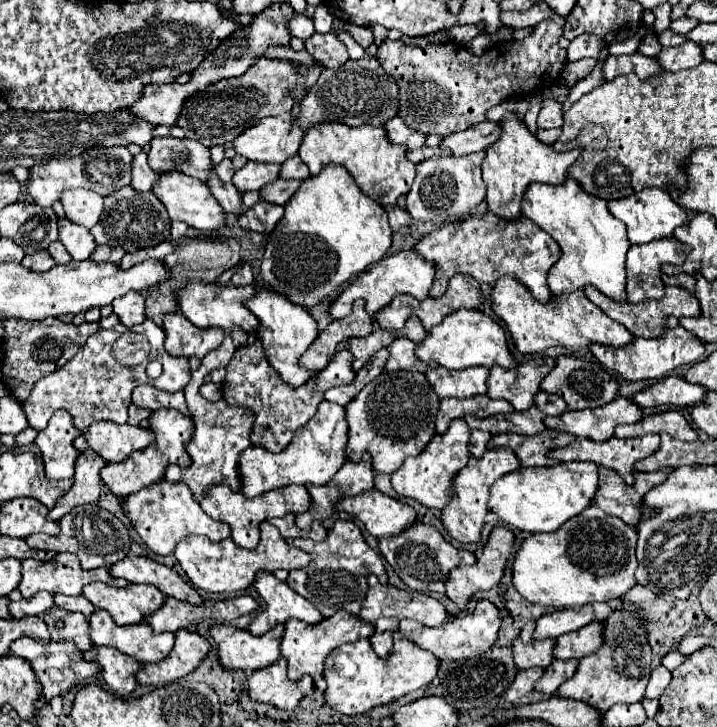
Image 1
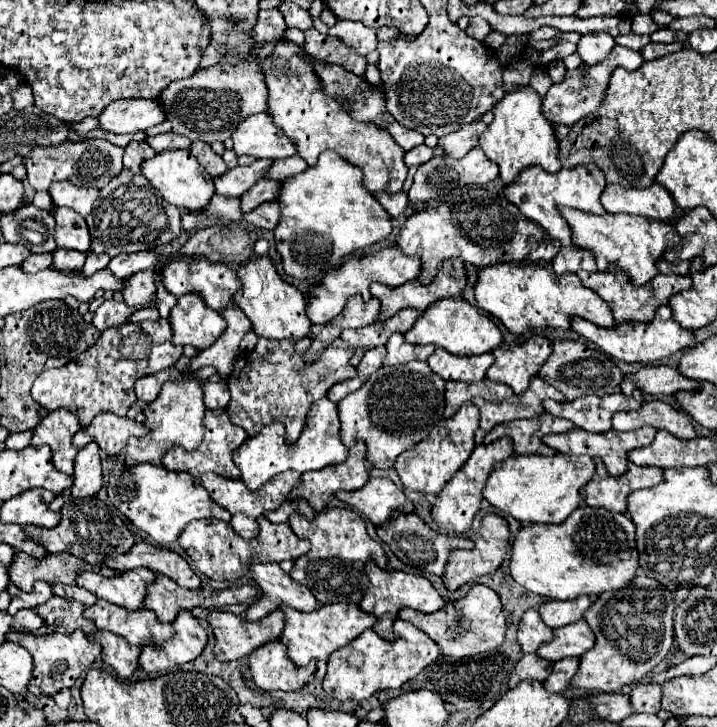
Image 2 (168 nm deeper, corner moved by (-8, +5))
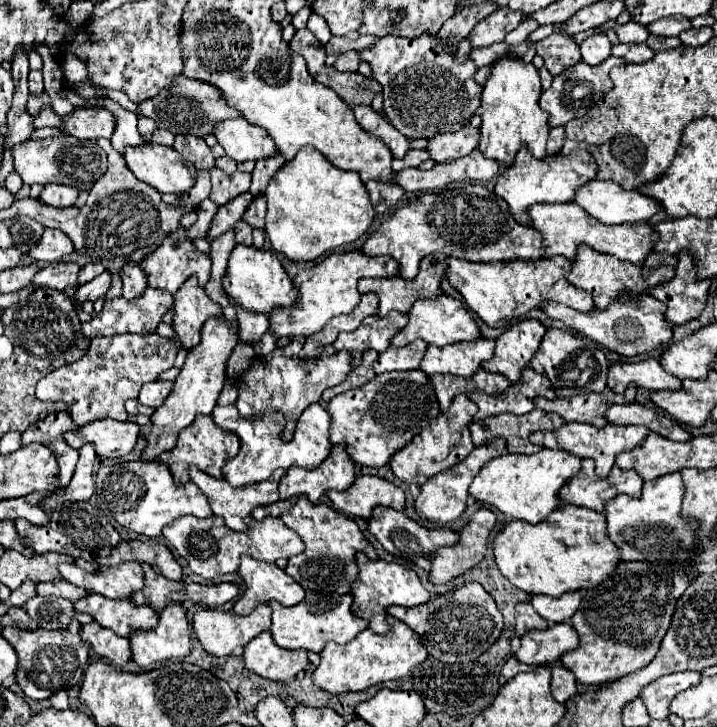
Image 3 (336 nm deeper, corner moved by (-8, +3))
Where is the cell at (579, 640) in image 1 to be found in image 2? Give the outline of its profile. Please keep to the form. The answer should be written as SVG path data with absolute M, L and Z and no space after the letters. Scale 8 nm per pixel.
M574 622L570 626L554 630L554 640L544 644L538 650L540 658L548 658L552 662L562 660L566 656L582 656L594 646L594 634L592 628L586 622Z

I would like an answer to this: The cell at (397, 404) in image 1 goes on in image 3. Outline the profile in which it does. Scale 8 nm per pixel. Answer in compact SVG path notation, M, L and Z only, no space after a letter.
M410 370L410 372L384 372L370 382L366 382L360 388L352 388L340 396L334 396L328 404L326 410L332 418L330 422L330 442L332 444L344 444L348 448L348 454L356 464L362 466L386 466L392 458L392 454L400 448L404 448L428 422L440 414L432 384L428 382L428 376L422 370Z

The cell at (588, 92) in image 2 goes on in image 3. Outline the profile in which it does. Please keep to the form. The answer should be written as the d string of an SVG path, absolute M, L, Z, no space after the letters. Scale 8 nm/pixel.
M610 56L598 66L588 66L586 62L578 62L576 66L568 66L568 70L562 70L560 76L554 76L552 86L544 90L540 96L540 108L550 114L548 126L550 128L566 126L570 120L582 118L606 92L612 90L612 80L608 74L614 66L622 66L622 64L626 64L622 58Z

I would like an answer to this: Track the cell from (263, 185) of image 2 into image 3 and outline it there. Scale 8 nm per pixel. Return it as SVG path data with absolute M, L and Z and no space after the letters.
M244 192L244 194L236 196L232 202L220 206L218 212L216 212L216 216L214 216L214 220L212 220L212 224L210 224L210 230L206 234L206 240L212 242L214 238L218 238L226 230L230 230L242 218L242 214L248 208L248 202L252 202L252 198L254 196L250 192Z

